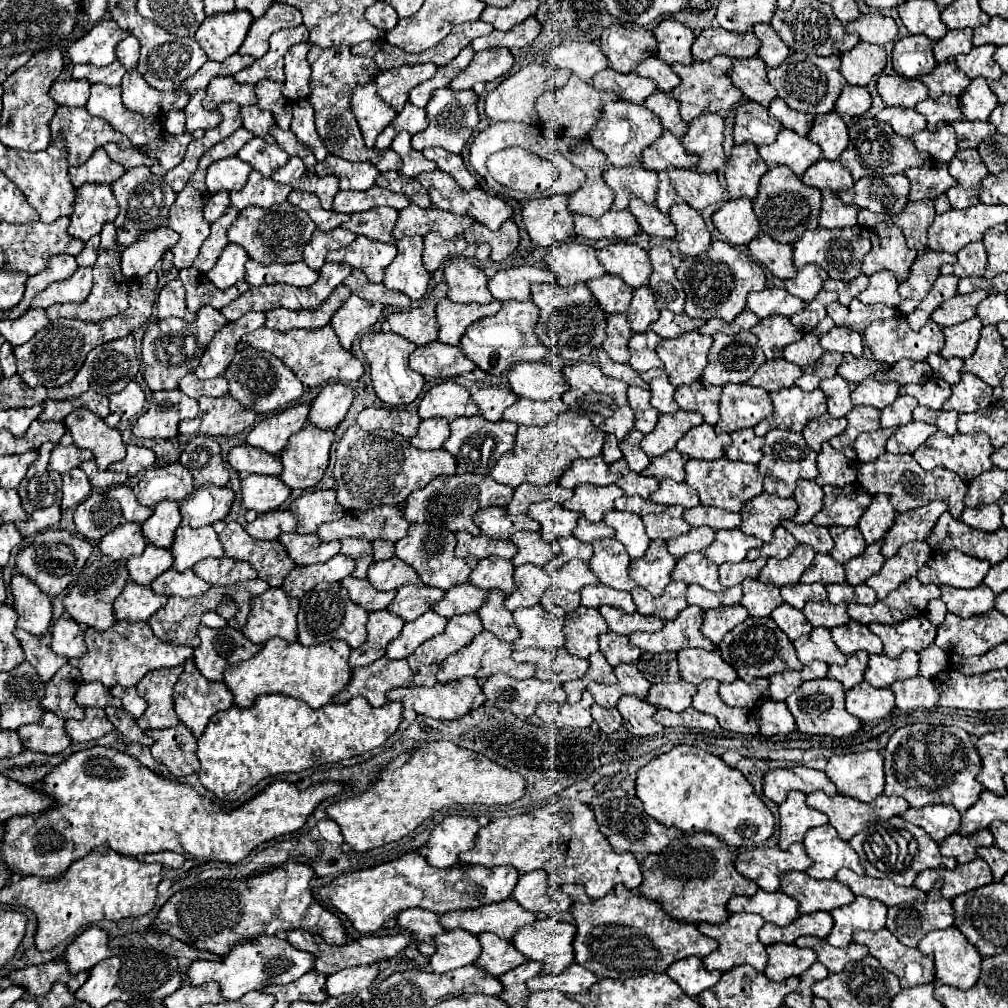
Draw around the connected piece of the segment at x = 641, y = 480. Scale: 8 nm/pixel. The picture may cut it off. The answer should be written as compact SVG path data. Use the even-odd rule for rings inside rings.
M624 459L616 461L610 465L612 467L612 473L618 473L620 479L616 481L616 485L620 489L624 489L626 495L640 495L644 499L648 499L656 489L658 489L658 481L654 477L644 477L640 473L634 473Z

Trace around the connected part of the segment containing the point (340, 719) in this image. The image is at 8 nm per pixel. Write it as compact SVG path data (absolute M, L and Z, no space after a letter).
M260 695L256 697L250 709L240 709L232 705L226 711L216 713L206 725L202 737L198 739L198 759L200 759L200 783L212 791L222 801L234 801L258 781L268 775L278 773L298 773L314 765L336 763L340 759L350 759L352 755L366 753L378 745L382 745L400 725L402 721L402 705L398 701L386 703L378 709L370 707L364 697L350 699L344 705L328 703L322 709L310 709L304 701L286 695Z

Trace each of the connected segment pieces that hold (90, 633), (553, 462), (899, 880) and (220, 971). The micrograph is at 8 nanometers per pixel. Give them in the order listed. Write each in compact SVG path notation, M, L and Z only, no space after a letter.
M118 621L104 633L96 629L86 629L84 641L86 641L88 653L82 655L82 659L78 661L82 679L86 683L100 681L108 689L114 685L134 687L148 671L162 669L162 667L176 667L192 657L192 647L176 647L174 643L164 643L162 639L156 639L150 625L144 621L140 623Z
M571 411L563 412L546 424L546 427L519 426L516 435L516 445L508 455L504 455L490 471L494 481L500 481L510 487L518 487L520 483L530 483L536 487L542 487L546 483L552 483L556 477L562 475L562 471L568 469L568 465L578 459L590 459L600 455L604 443L604 433L598 431L588 417L578 415Z
M894 815L886 821L872 823L870 827L866 827L858 835L854 835L850 839L850 845L858 853L860 863L866 869L868 877L890 879L896 885L904 885L904 887L914 885L916 875L924 869L936 869L936 867L952 869L958 865L956 859L940 855L940 845L934 839L930 839L930 835L922 827L916 827L898 815Z
M262 935L260 939L252 939L248 943L236 945L222 961L194 961L188 969L188 977L192 985L204 985L208 981L218 981L222 997L226 1001L236 1001L242 995L264 989L272 983L292 983L300 979L304 973L314 969L314 955L308 955L306 951L298 951L284 937L268 937Z

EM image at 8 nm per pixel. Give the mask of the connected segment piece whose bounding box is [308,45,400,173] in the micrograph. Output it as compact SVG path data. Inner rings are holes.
M318 45L310 47L308 63L312 67L312 75L310 75L312 93L310 93L308 101L312 103L312 107L316 111L316 131L322 139L324 147L328 149L328 153L348 159L348 161L368 161L382 173L400 171L400 157L392 149L378 151L378 149L368 149L364 145L364 137L360 133L358 121L350 109L352 87L374 81L374 77L378 75L376 63L372 63L372 59L368 59L368 57L352 55L348 47L322 49Z

